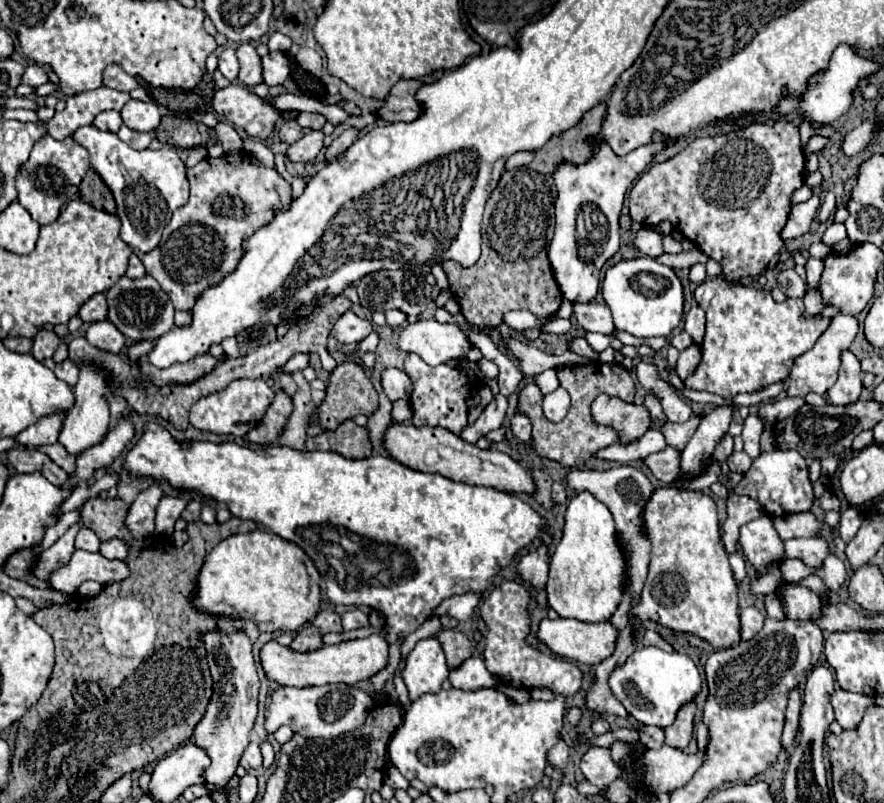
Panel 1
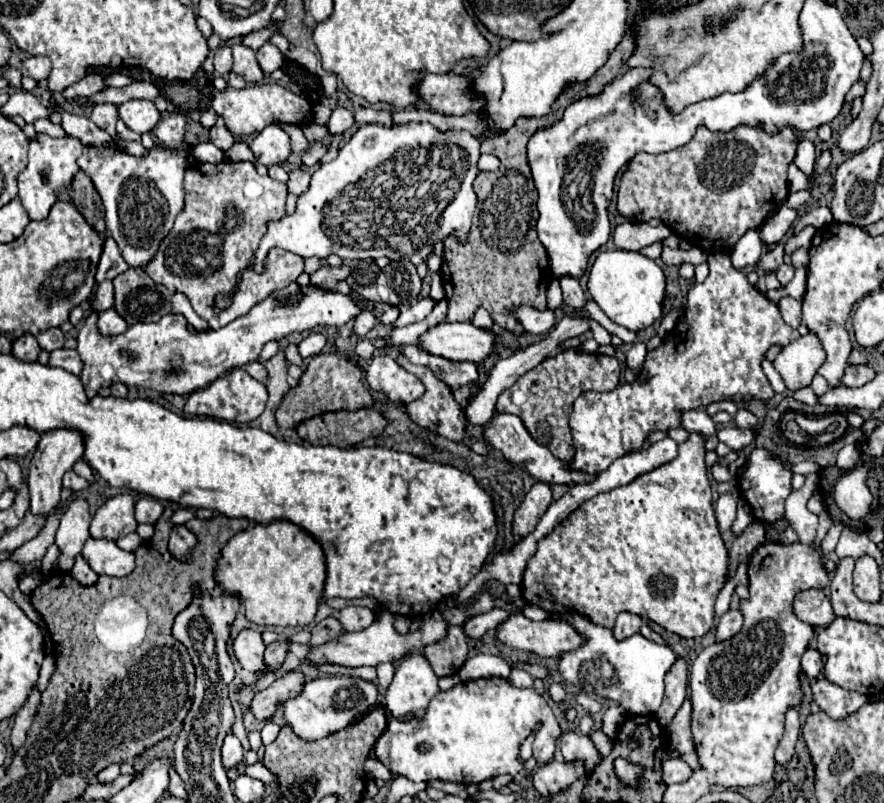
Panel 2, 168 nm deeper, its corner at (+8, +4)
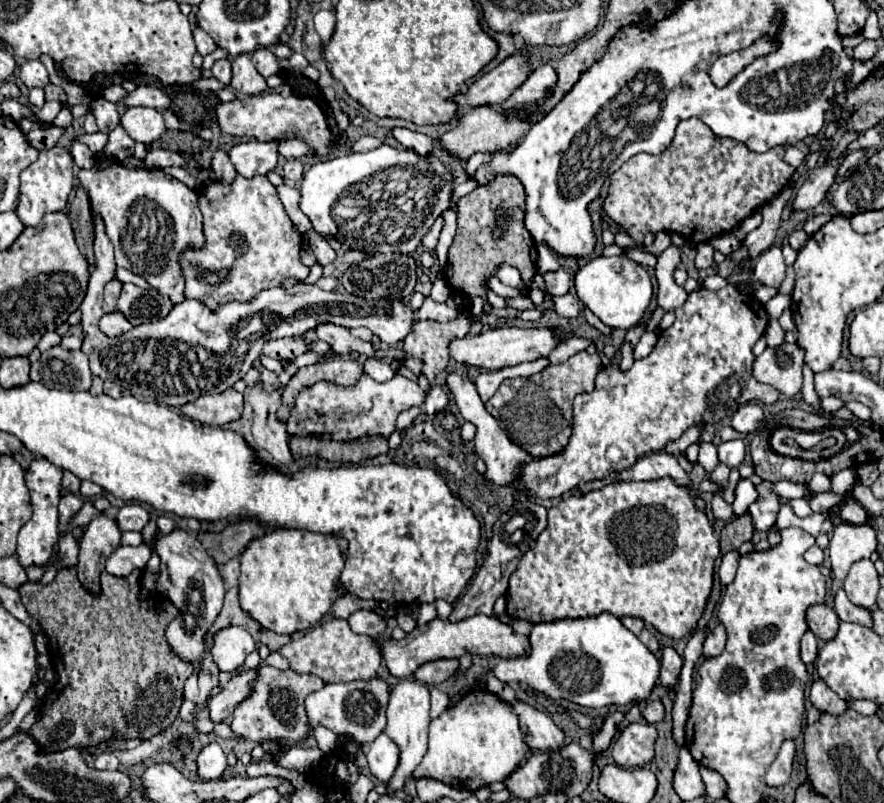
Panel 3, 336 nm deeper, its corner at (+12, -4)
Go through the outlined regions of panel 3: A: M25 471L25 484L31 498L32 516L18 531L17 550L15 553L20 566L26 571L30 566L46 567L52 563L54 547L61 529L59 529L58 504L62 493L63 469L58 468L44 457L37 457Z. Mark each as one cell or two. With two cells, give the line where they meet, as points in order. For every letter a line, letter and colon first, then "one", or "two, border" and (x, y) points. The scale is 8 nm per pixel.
A: one

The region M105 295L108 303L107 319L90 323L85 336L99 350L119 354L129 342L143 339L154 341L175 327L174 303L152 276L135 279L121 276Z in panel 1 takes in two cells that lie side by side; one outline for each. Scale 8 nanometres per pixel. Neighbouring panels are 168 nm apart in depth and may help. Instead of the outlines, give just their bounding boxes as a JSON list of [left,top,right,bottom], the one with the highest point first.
[[105,275,175,342],[85,320,129,354]]

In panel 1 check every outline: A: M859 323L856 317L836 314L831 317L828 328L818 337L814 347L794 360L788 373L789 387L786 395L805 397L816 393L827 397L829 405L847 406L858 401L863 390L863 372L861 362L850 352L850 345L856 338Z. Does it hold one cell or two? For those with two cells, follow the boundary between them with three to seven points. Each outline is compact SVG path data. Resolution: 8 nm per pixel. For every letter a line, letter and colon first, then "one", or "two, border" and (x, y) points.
A: two, border (848, 349), (846, 348), (840, 354), (837, 376), (828, 388), (826, 395)

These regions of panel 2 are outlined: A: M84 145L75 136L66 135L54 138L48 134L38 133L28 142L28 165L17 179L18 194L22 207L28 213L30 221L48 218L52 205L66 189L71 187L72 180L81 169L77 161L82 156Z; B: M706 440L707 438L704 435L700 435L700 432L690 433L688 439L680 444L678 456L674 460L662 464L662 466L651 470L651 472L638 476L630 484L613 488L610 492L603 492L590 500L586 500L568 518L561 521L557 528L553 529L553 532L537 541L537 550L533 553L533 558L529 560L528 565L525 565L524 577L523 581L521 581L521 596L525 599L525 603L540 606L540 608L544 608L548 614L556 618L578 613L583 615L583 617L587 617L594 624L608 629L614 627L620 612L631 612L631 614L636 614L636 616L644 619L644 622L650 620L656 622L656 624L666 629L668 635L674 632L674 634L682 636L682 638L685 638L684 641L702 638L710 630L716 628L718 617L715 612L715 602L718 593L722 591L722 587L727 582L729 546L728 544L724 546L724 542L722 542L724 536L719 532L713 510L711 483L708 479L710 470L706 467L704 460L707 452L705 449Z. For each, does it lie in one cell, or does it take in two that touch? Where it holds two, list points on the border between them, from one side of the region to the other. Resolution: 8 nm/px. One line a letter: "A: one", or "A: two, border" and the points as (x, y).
A: one
B: one

